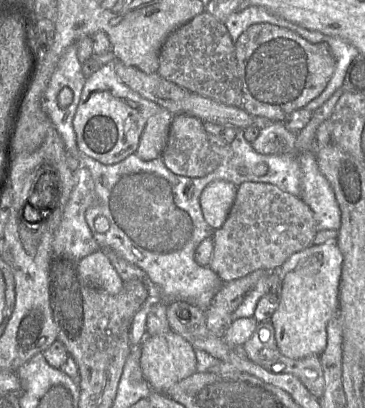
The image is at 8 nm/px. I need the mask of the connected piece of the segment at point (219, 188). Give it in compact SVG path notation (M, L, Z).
M224 180L209 183L201 193L200 206L205 221L214 230L225 223L237 195L237 186Z

